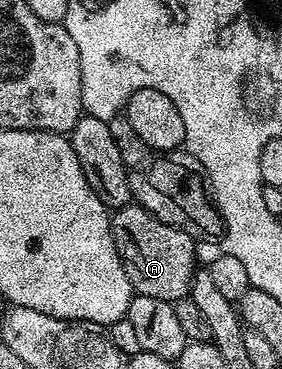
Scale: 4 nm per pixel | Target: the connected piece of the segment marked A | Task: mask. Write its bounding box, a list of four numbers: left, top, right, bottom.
[110,204,196,303]

